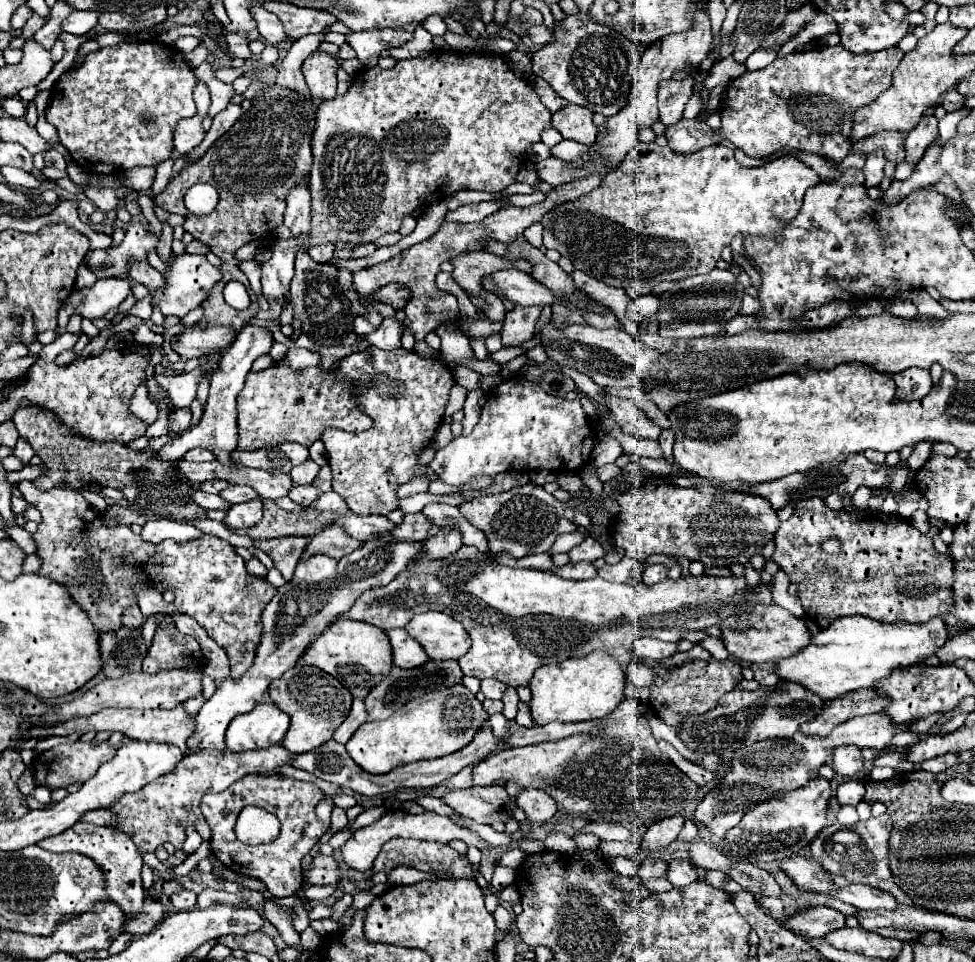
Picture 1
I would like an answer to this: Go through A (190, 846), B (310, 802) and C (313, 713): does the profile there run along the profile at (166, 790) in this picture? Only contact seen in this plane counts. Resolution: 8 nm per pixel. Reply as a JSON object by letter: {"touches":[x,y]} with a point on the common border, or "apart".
{"A":{"touches":[186,834]},"B":{"touches":[224,790]},"C":{"touches":[286,748]}}

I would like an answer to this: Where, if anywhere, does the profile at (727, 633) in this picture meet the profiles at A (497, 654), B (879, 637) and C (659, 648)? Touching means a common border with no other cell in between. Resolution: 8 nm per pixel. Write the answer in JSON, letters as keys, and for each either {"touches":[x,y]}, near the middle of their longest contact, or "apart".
{"A":{"touches":[745,610]},"B":{"touches":[795,652]},"C":"apart"}

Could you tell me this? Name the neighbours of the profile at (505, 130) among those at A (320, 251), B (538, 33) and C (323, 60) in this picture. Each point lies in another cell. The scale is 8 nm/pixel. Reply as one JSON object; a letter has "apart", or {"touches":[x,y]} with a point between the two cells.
{"A":{"touches":[321,244]},"B":"apart","C":{"touches":[329,98]}}

